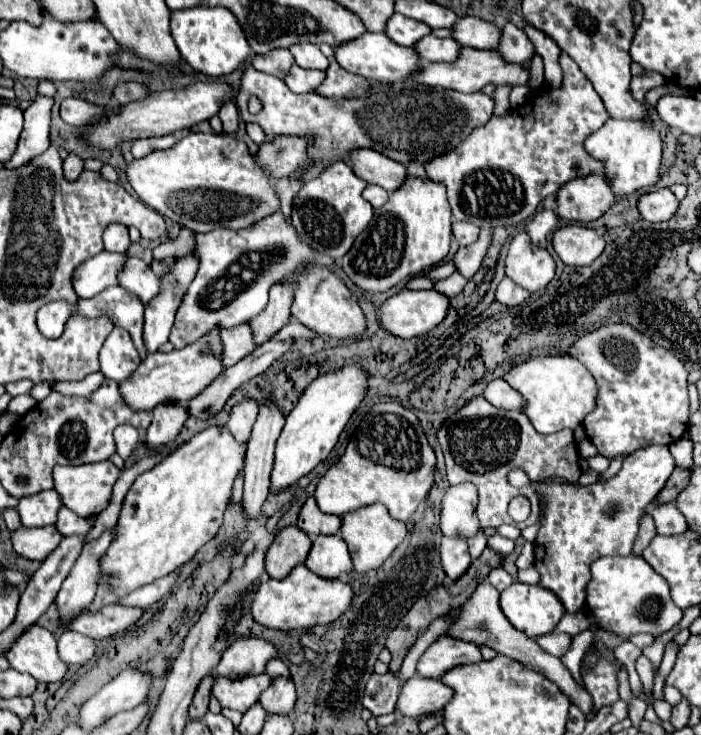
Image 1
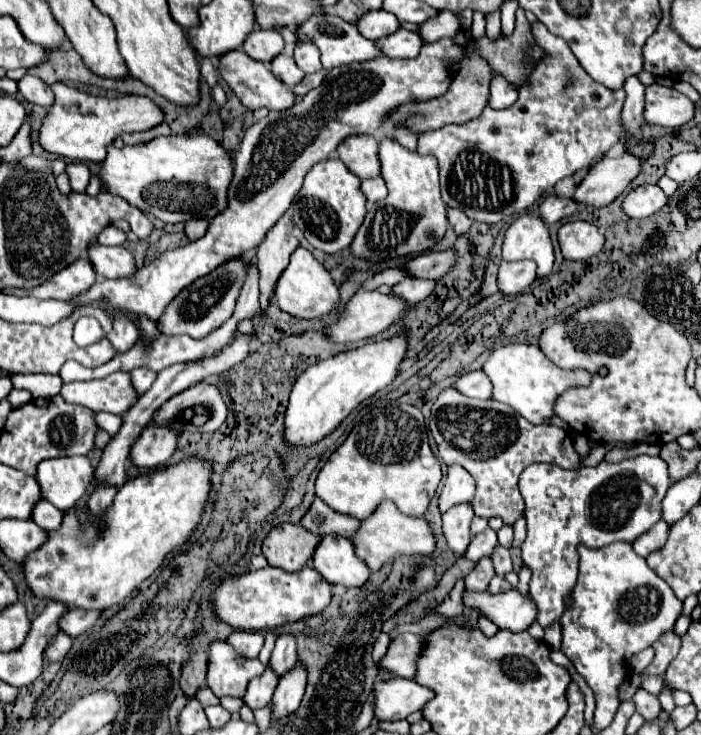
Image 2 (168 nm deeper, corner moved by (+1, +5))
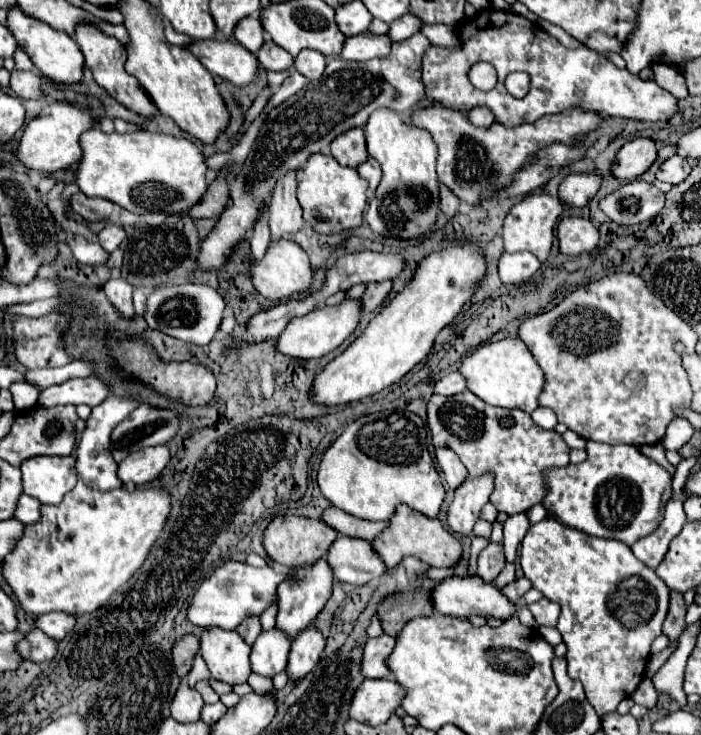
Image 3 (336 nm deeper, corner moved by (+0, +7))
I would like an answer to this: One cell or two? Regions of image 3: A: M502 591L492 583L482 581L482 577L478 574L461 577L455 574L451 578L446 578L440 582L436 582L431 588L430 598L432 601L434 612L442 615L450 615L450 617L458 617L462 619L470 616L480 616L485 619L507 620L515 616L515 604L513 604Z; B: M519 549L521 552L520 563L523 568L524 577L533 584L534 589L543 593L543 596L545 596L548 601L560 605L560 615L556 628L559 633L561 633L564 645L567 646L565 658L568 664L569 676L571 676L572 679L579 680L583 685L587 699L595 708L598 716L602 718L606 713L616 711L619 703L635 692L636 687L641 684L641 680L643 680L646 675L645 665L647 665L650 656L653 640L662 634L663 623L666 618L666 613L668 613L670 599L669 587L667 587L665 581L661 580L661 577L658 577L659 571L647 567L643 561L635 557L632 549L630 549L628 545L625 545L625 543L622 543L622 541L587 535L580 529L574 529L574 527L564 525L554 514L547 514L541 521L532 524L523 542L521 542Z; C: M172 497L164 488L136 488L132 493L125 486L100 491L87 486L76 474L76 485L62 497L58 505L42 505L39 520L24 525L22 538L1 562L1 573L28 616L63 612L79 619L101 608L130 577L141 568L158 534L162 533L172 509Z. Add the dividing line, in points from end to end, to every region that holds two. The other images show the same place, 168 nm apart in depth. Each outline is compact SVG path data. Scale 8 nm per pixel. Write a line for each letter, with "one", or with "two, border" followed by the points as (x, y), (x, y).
A: one
B: one
C: one

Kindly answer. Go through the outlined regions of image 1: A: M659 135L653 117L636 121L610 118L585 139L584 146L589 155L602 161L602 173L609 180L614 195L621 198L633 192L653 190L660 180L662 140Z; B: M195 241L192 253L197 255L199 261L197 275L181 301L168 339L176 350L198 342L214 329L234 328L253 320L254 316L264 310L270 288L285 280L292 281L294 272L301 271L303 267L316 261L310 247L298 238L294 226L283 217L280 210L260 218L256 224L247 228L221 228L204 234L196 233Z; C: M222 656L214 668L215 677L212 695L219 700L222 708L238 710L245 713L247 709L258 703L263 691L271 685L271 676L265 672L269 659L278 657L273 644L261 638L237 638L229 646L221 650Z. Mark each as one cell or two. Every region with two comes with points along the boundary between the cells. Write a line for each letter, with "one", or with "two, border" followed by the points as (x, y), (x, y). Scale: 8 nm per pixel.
A: one
B: one
C: two, border (264, 672), (240, 677), (218, 675), (215, 678)

